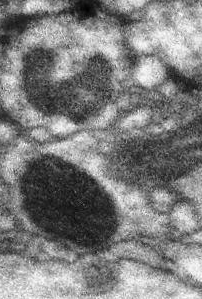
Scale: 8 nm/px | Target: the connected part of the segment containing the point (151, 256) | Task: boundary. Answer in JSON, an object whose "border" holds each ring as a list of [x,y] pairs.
{"border":[[[141,237],[120,241],[114,246],[109,246],[100,252],[94,253],[106,262],[116,262],[123,258],[129,258],[141,263],[157,267],[157,263],[164,259],[159,250],[142,242]]]}

